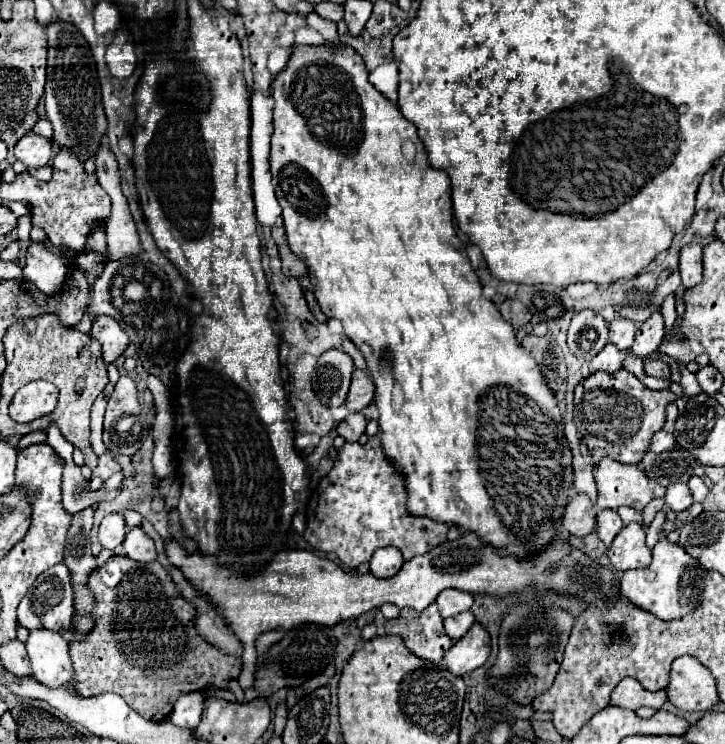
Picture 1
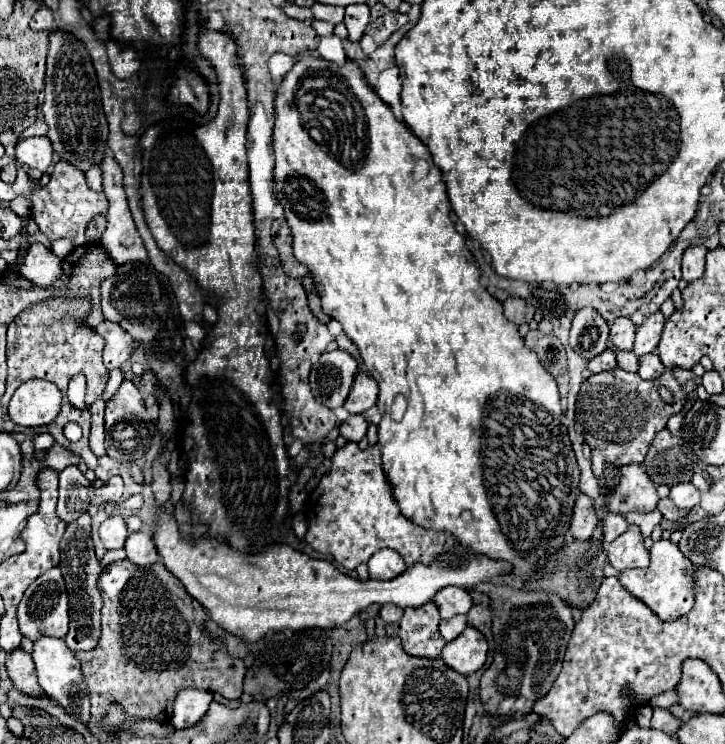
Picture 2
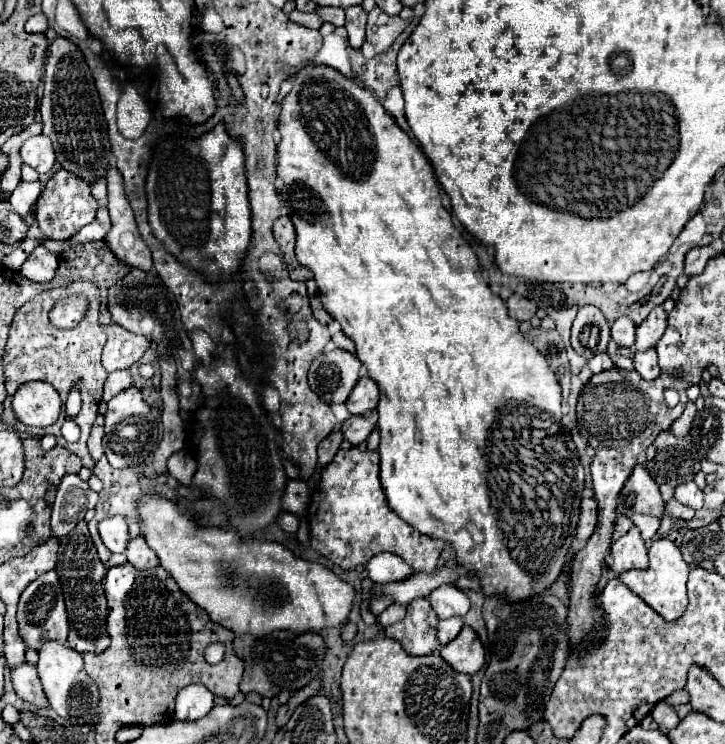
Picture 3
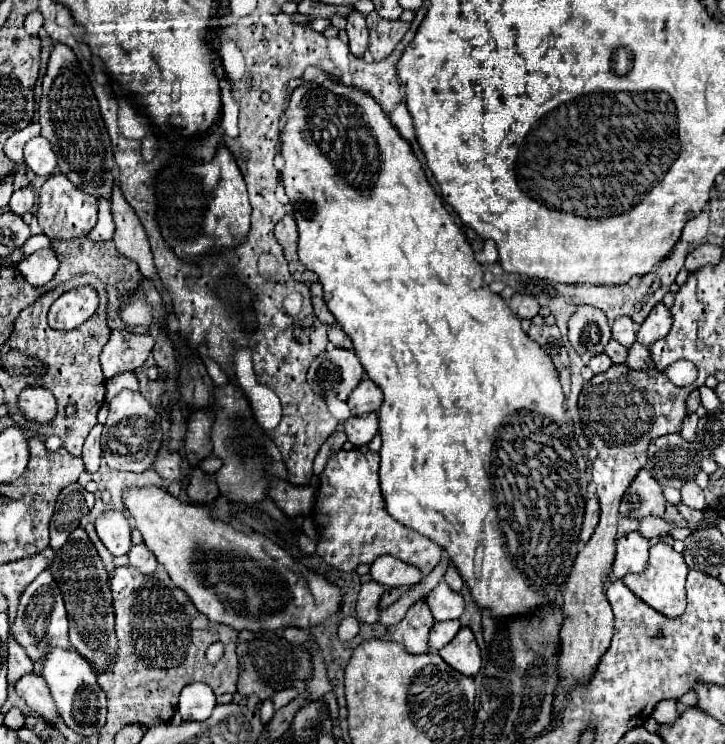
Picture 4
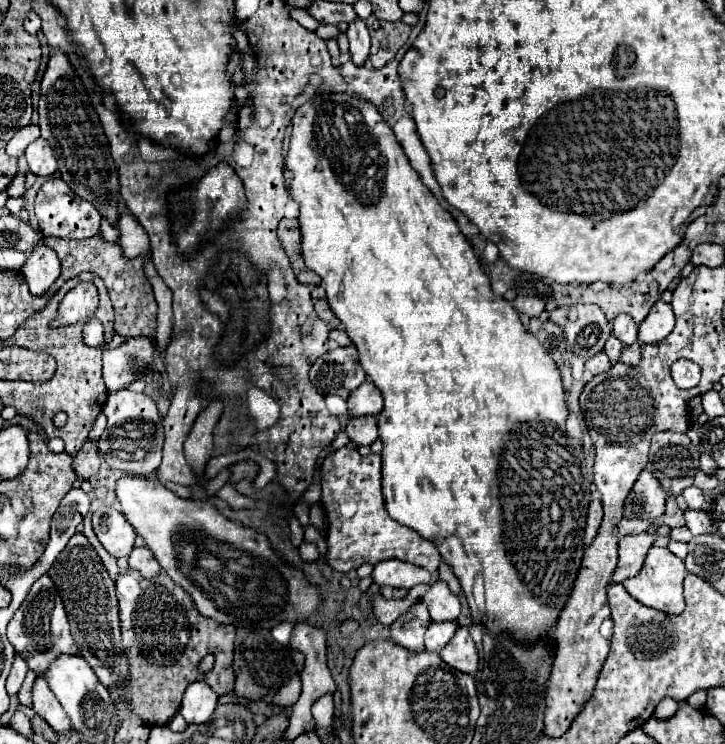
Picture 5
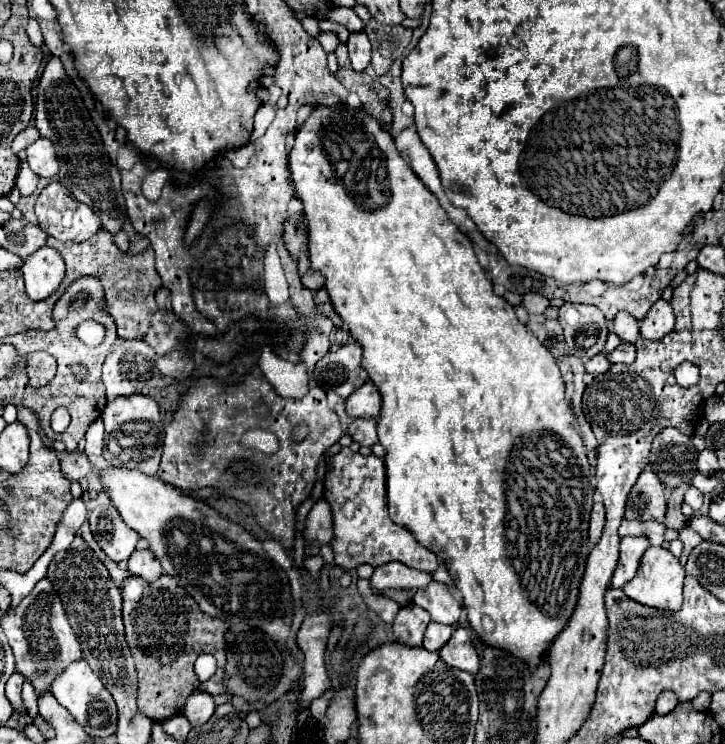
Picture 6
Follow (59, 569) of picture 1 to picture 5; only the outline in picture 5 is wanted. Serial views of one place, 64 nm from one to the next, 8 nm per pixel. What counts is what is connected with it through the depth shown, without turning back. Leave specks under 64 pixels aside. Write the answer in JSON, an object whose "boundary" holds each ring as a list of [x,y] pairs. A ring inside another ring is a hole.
{"boundary":[[[44,574],[42,578],[38,578],[34,582],[26,600],[22,602],[22,606],[10,620],[8,640],[14,646],[14,650],[20,652],[20,656],[24,656],[24,660],[28,660],[28,668],[32,672],[36,672],[36,676],[44,676],[48,672],[52,660],[56,660],[56,656],[62,656],[62,654],[72,656],[72,654],[80,652],[78,646],[74,646],[62,598],[60,598],[58,590],[54,588],[54,582],[50,580],[48,574]]]}

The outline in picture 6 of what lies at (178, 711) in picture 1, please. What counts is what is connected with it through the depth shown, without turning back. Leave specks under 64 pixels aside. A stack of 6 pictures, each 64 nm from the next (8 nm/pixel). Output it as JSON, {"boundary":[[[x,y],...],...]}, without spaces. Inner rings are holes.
{"boundary":[[[206,653],[198,656],[197,664],[196,662],[194,664],[195,673],[201,682],[206,681],[212,677],[210,674],[213,674],[212,670],[215,670],[215,667],[216,660],[214,656]],[[194,692],[188,702],[186,702],[186,708],[184,708],[184,716],[188,718],[188,722],[192,726],[202,726],[206,724],[212,714],[214,714],[214,700],[210,694],[206,692]]]}

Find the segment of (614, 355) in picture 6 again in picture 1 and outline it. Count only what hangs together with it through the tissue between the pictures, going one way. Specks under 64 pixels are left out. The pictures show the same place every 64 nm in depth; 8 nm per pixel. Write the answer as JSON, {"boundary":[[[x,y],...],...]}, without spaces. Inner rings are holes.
{"boundary":[[[650,358],[650,360],[646,360],[646,362],[644,362],[644,372],[646,372],[646,376],[670,380],[670,368],[668,368],[660,358]]]}

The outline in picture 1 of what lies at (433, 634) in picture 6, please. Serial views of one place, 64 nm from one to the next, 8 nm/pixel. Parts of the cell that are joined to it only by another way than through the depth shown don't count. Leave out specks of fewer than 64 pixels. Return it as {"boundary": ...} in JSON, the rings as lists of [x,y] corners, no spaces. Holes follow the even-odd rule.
{"boundary":[[[464,612],[464,614],[458,614],[454,618],[446,618],[444,620],[444,632],[452,638],[452,640],[460,640],[464,636],[464,632],[470,630],[470,626],[474,624],[474,616],[472,612]]]}

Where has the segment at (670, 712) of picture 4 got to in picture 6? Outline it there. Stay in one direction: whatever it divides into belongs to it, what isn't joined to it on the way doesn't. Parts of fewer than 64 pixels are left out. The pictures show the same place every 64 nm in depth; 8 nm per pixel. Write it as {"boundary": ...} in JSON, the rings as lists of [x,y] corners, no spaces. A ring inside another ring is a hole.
{"boundary":[[[666,690],[666,692],[662,692],[662,694],[658,696],[658,700],[656,700],[656,712],[658,712],[658,714],[672,712],[672,708],[676,708],[676,704],[678,704],[676,694],[670,692],[670,690]]]}

